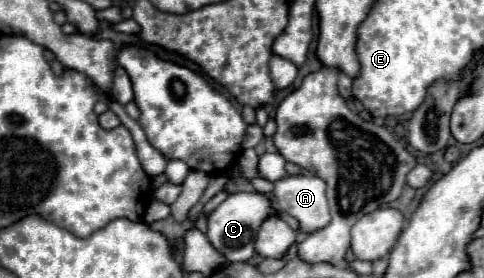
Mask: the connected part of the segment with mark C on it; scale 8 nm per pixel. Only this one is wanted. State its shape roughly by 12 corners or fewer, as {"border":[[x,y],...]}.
{"border":[[230,193],[208,217],[210,243],[248,261],[262,223],[280,213],[264,193]]}

